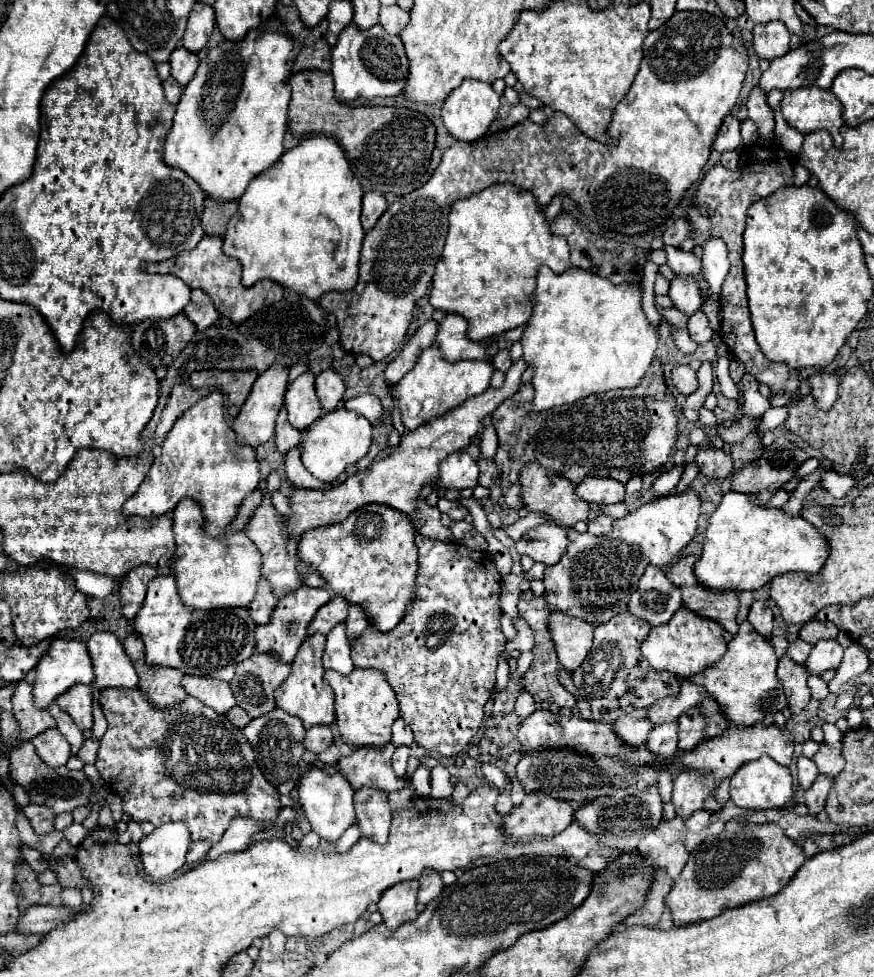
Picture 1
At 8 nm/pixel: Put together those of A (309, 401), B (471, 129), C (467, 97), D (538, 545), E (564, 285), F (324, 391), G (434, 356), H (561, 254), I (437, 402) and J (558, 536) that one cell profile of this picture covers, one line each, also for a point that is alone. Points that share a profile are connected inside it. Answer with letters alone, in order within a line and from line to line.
A
B C
D J
E
F
G I
H

